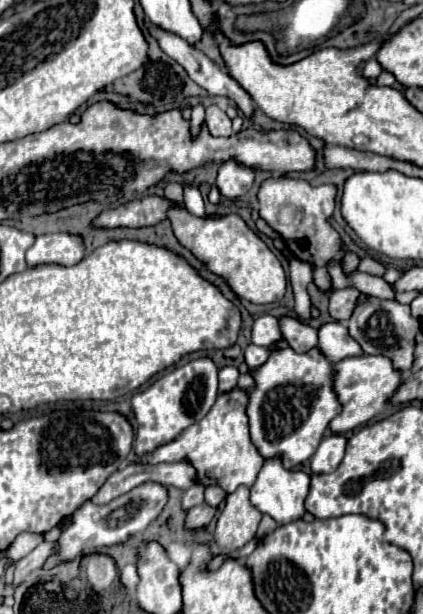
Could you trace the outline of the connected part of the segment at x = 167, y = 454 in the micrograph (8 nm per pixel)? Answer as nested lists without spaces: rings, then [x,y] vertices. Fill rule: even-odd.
[[[233,387],[227,393],[221,393],[211,407],[211,411],[197,423],[189,425],[181,431],[181,435],[161,447],[157,447],[149,455],[149,463],[175,463],[187,459],[197,469],[199,483],[207,483],[205,477],[211,479],[211,483],[223,487],[227,493],[233,493],[239,485],[253,485],[253,479],[257,477],[257,471],[261,469],[263,457],[257,451],[257,447],[249,439],[249,425],[245,415],[245,403],[247,393],[241,387]]]

